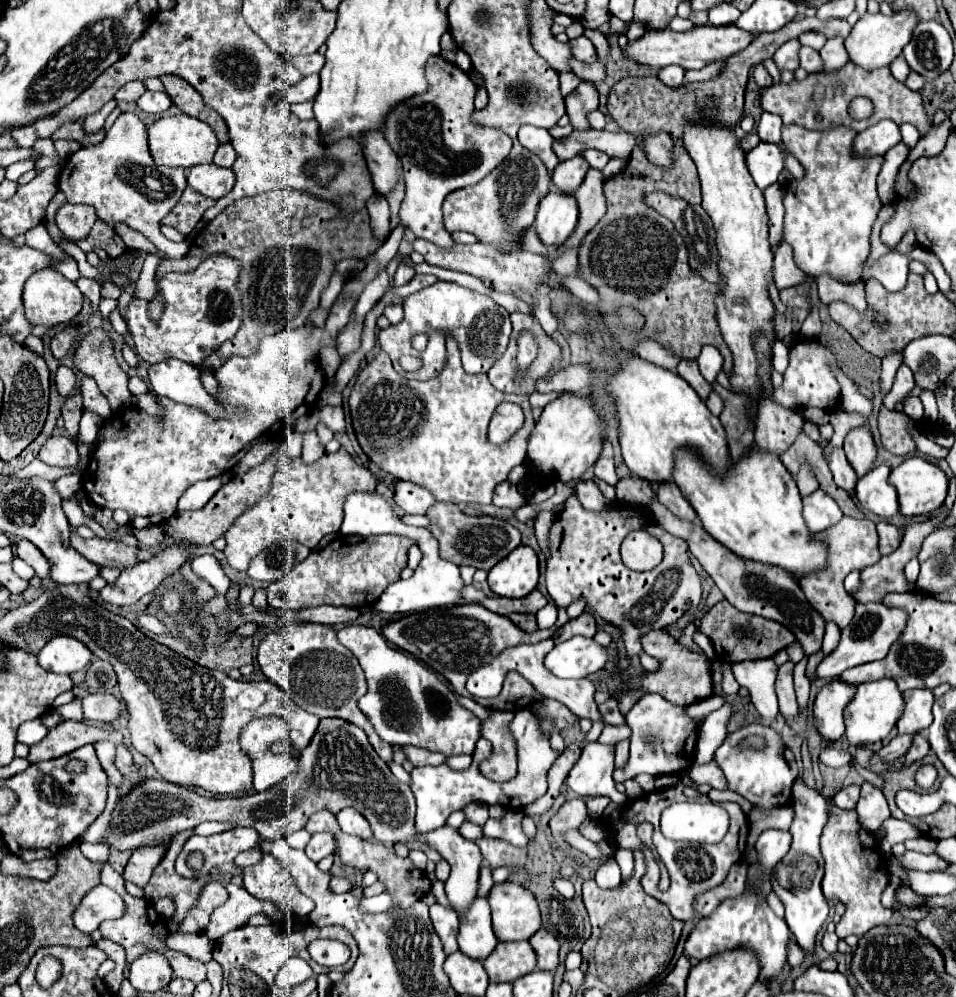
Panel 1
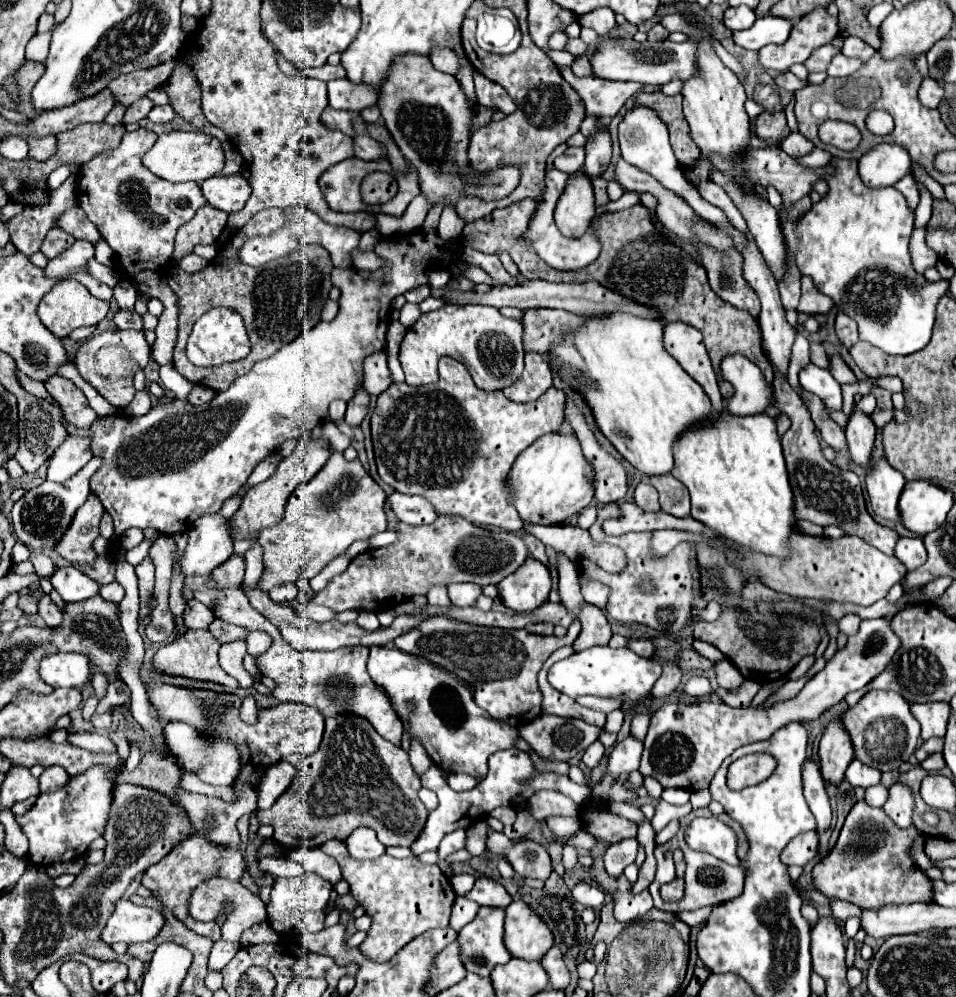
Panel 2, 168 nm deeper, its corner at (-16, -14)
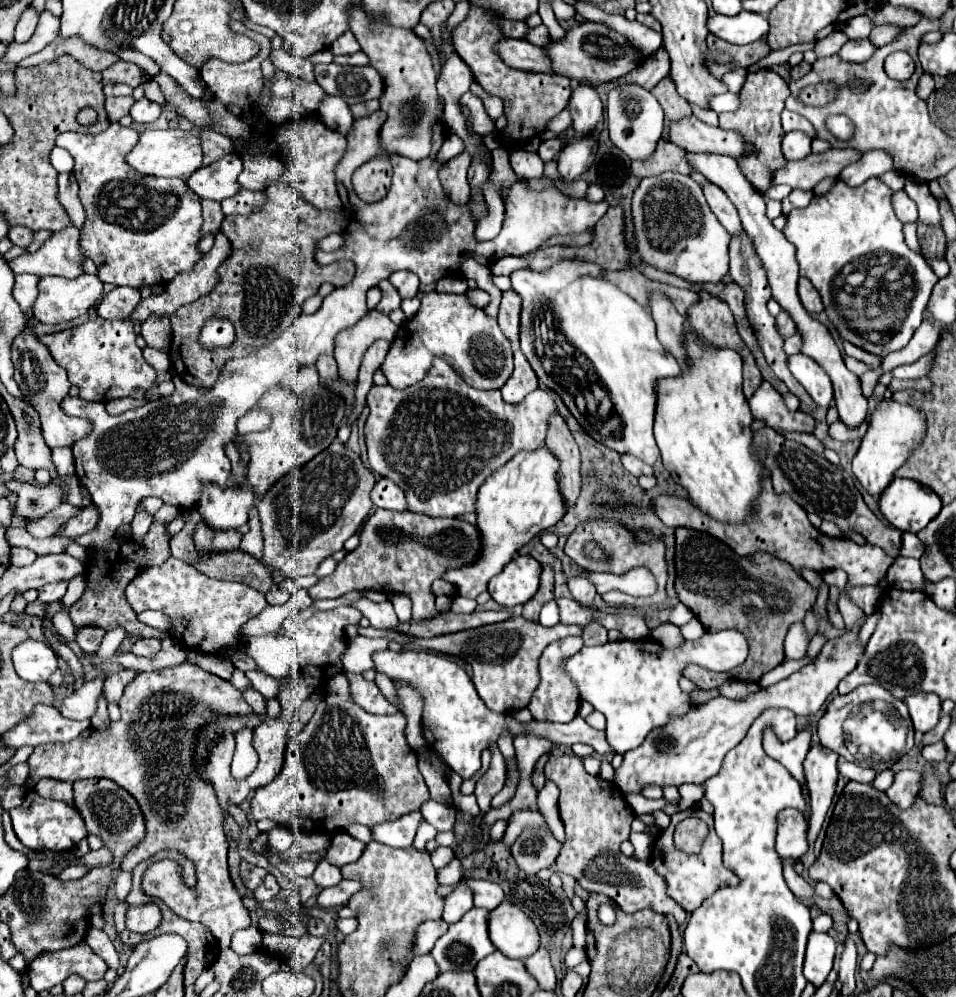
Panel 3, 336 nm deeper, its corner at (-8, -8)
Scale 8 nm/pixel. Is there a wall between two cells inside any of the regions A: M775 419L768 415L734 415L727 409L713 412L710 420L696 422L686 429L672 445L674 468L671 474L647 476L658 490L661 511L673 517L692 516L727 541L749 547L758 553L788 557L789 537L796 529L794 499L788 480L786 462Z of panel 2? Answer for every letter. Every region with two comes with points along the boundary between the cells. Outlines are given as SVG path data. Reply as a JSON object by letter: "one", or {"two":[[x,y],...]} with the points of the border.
{"A":{"two":[[670,474],[677,478],[687,489],[690,498],[691,515]]}}

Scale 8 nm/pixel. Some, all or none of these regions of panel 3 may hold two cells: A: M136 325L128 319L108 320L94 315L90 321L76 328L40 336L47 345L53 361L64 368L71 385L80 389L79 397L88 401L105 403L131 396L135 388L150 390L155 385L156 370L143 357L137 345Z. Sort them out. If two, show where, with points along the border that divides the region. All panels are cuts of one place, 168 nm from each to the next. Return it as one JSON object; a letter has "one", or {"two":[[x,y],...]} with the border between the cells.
{"A":"one"}

